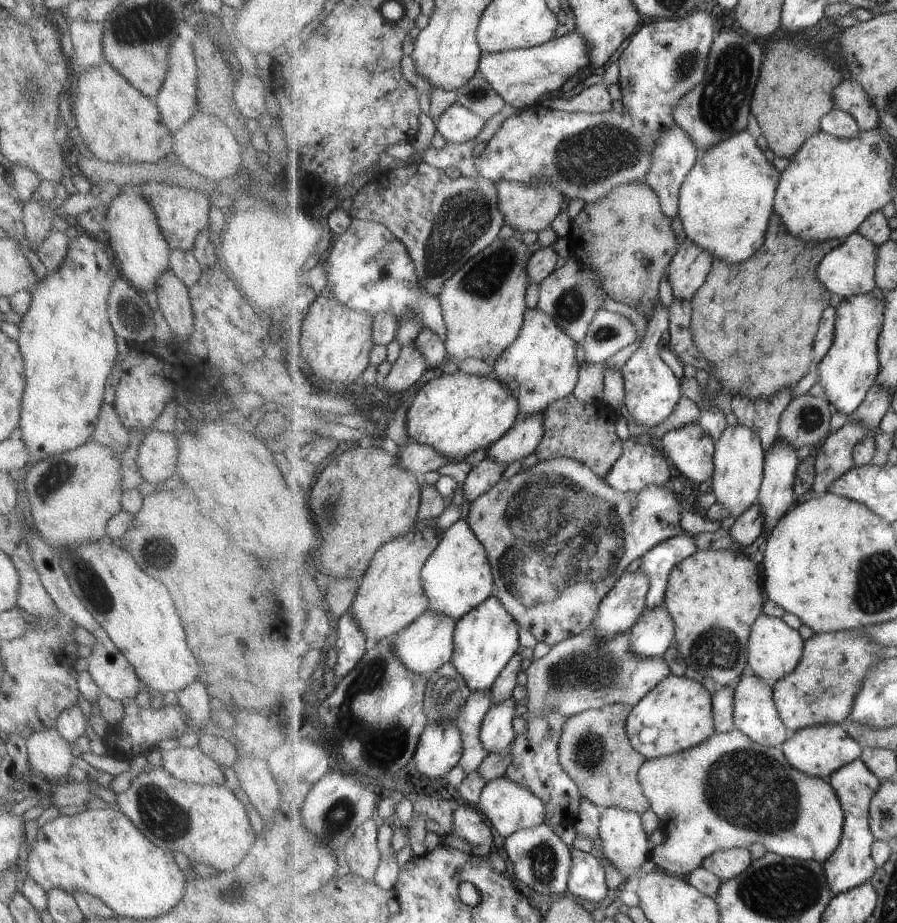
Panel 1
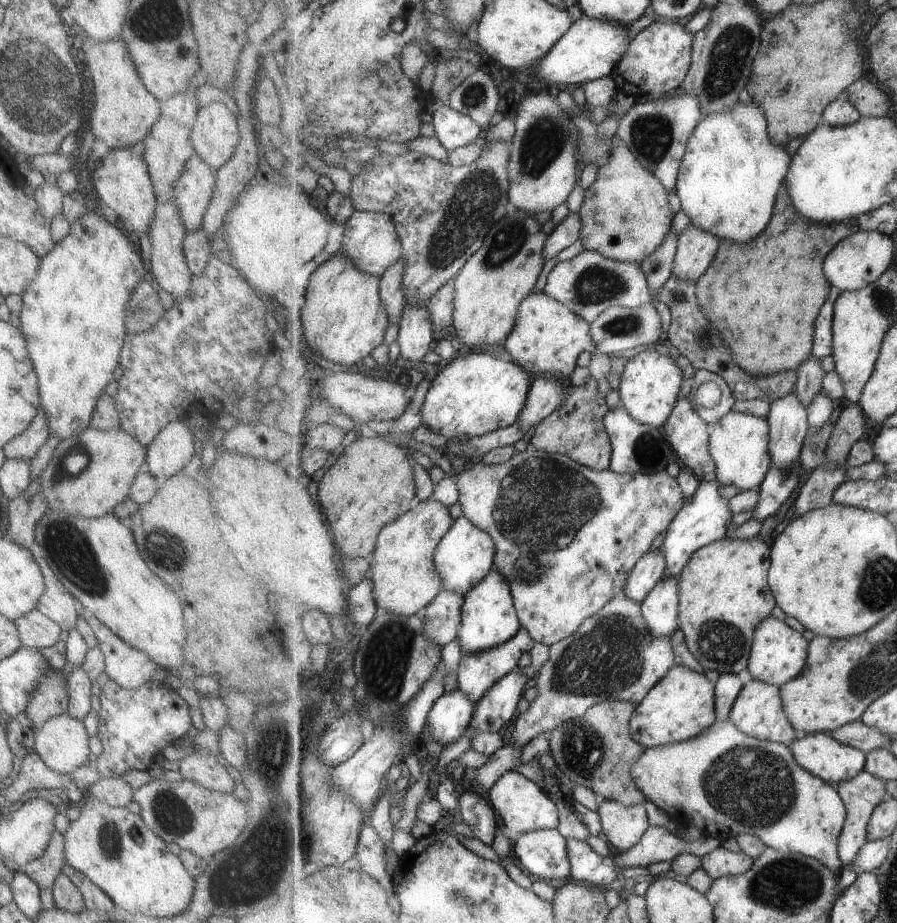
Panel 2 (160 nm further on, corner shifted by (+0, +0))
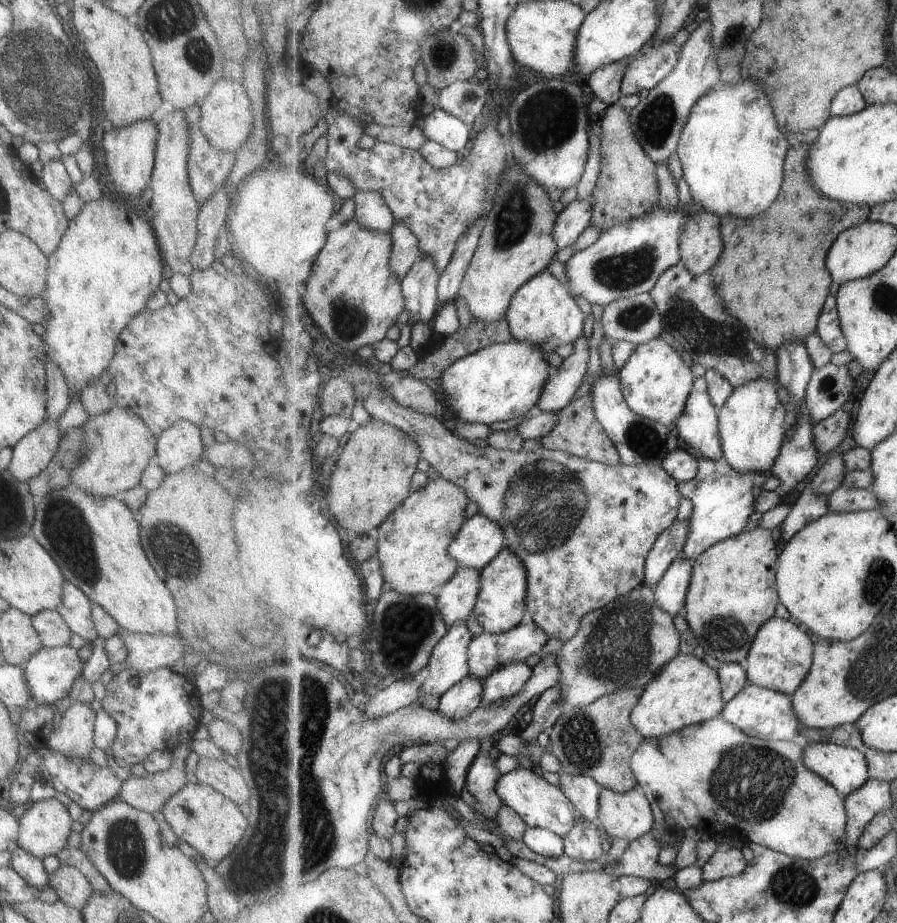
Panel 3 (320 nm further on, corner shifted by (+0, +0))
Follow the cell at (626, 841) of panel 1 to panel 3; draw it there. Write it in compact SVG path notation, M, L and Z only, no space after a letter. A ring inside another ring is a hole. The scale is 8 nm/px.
M640 787L619 793L602 788L596 823L615 840L639 840L653 828L653 812Z

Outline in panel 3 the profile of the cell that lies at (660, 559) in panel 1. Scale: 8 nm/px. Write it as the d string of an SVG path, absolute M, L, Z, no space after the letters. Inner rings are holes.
M703 456L698 458L698 474L695 480L679 484L682 496L690 499L694 505L692 515L688 518L690 532L687 544L681 556L695 560L715 544L742 534L751 522L751 516L755 514L755 498L757 494L764 492L763 486L767 478L768 476L759 472L739 472L725 461L715 462Z

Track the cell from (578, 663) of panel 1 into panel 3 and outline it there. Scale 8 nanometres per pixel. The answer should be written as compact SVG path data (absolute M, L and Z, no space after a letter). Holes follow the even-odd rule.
M643 582L607 607L591 612L582 621L579 632L557 651L563 686L563 702L570 708L583 708L601 696L641 688L658 676L671 660L682 653L682 637L671 614L655 602L658 584Z

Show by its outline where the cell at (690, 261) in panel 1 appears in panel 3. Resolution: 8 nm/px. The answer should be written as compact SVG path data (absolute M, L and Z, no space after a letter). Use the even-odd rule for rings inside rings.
M701 210L693 212L683 228L679 248L681 263L695 276L711 271L725 249L721 217Z

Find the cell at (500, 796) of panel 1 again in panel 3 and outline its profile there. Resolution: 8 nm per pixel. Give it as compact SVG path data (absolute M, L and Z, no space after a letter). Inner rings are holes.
M517 768L502 775L497 782L497 794L503 804L521 817L528 827L548 829L563 838L576 826L578 813L573 802L559 786L549 784L539 769Z

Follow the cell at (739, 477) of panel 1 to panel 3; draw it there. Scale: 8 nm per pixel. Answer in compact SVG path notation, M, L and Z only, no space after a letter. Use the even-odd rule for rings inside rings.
M753 380L733 392L733 396L718 408L719 436L722 437L726 463L739 472L759 472L770 476L789 432L787 406L779 398L778 380Z

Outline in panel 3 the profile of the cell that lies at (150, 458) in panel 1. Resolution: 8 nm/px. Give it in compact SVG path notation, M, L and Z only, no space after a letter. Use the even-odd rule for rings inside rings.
M180 419L156 437L152 460L165 474L171 474L198 463L203 450L200 431Z

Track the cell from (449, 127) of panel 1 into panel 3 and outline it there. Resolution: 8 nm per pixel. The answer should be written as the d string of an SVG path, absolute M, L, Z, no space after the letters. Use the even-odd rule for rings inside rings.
M440 107L432 114L419 118L417 127L429 140L463 154L468 151L475 136L471 125Z

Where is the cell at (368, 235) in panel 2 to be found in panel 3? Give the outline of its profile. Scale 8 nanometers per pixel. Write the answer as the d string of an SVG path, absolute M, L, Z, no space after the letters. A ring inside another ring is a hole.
M358 190L354 202L356 205L355 222L375 232L389 234L394 230L396 222L394 213L379 192Z

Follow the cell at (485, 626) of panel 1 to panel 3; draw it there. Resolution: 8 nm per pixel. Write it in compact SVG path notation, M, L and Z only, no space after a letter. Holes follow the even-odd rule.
M509 548L504 550L481 571L482 584L479 588L479 599L475 604L473 614L485 633L505 633L519 627L525 610L527 611L527 568L515 552Z

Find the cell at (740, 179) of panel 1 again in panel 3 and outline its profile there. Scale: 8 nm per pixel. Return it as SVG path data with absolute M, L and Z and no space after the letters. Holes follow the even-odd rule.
M741 77L735 84L720 82L707 96L703 96L699 104L695 104L694 111L683 128L678 157L692 200L695 200L705 212L720 217L737 217L737 214L739 216L759 214L777 202L777 196L781 194L789 152L791 144L777 124L771 96L763 88L763 84Z

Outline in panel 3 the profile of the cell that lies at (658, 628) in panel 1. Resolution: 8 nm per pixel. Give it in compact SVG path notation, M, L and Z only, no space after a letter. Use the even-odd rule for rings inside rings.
M679 556L667 570L655 590L655 602L673 618L685 614L687 592L690 591L695 560Z

